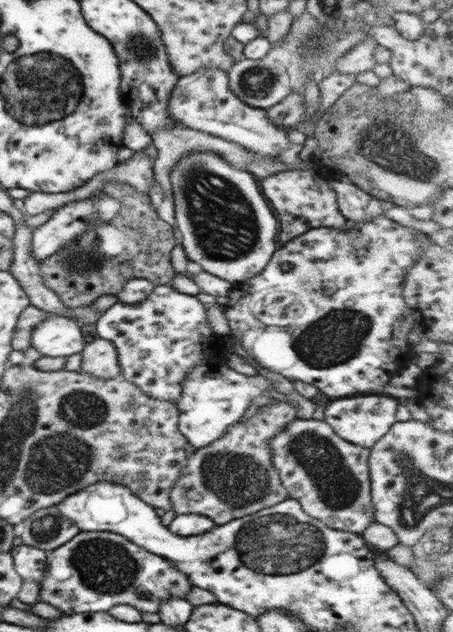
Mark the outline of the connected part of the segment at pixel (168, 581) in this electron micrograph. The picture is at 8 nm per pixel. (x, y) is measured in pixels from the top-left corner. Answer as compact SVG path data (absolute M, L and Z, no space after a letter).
M80 531L72 540L54 550L47 551L46 576L39 584L39 596L64 614L103 613L116 604L128 604L142 612L158 613L168 598L186 598L192 581L186 573L176 569L170 561L149 553L121 534L108 531Z

